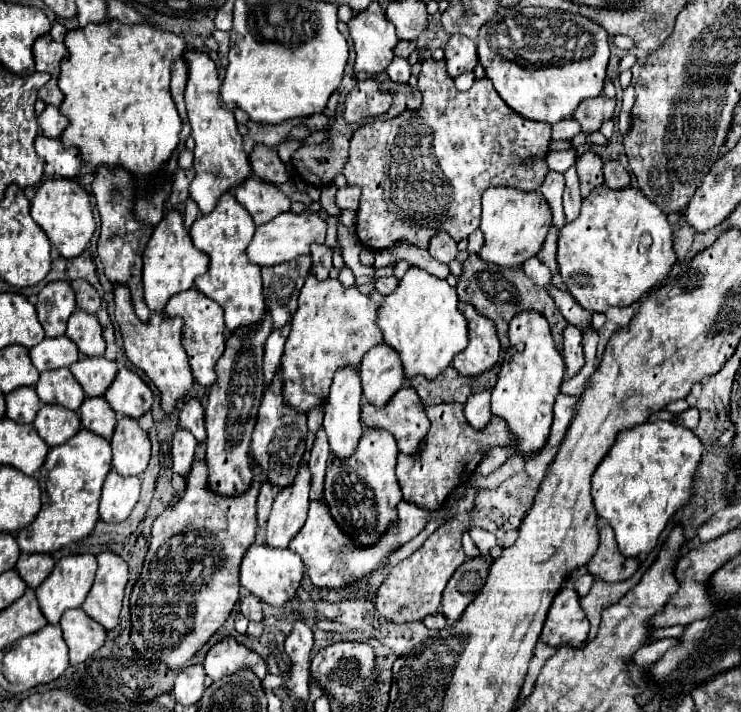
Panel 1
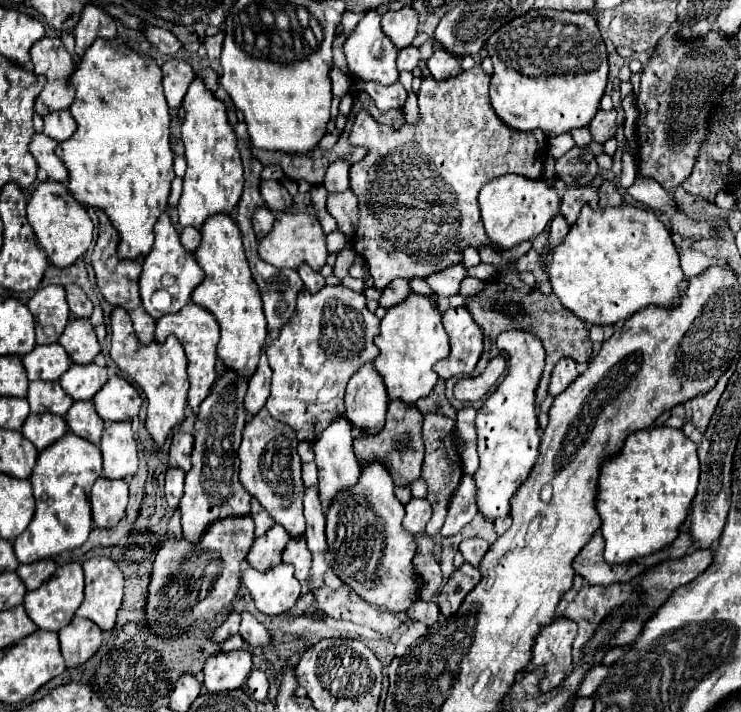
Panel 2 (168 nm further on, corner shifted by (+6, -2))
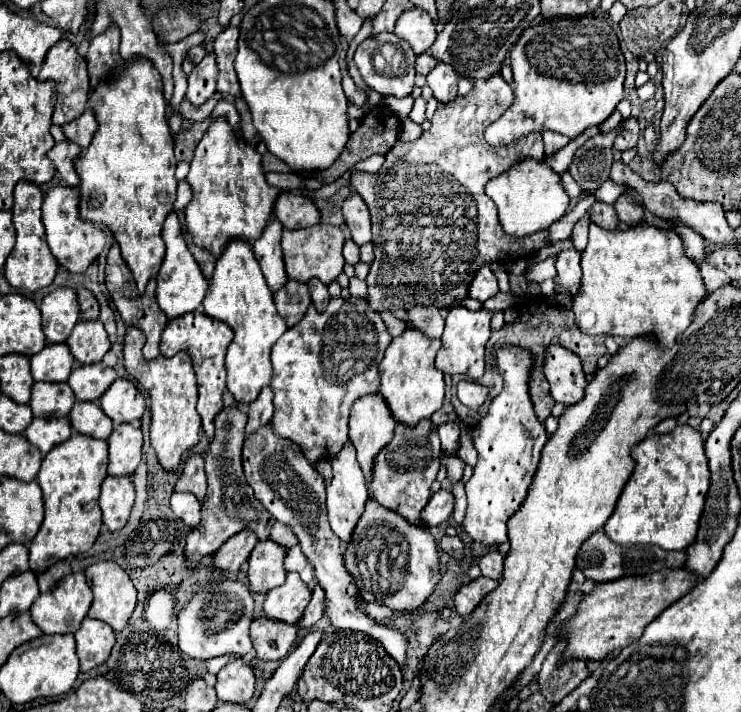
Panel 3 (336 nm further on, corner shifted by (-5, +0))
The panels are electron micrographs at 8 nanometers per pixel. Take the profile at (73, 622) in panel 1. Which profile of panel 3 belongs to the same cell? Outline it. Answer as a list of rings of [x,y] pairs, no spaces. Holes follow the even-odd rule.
[[[84,618],[74,636],[82,672],[96,668],[108,660],[114,646],[114,630],[108,624],[94,618]]]

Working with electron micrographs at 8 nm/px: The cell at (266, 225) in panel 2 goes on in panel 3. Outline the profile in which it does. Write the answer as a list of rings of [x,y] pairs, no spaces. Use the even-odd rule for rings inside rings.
[[[272,218],[260,240],[256,240],[252,244],[254,248],[254,254],[256,254],[256,260],[260,262],[260,268],[262,268],[262,274],[270,286],[270,290],[278,290],[284,280],[286,280],[286,272],[284,272],[284,262],[282,262],[282,250],[280,250],[280,236],[282,236],[282,224],[280,220]]]

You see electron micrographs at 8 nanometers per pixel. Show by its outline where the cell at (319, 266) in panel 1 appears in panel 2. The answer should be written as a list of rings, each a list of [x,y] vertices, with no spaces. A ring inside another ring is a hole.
[[[301,266],[297,272],[299,272],[299,276],[301,276],[305,288],[307,288],[311,294],[319,292],[319,290],[325,286],[325,278],[323,278],[319,272],[309,270],[309,266]]]

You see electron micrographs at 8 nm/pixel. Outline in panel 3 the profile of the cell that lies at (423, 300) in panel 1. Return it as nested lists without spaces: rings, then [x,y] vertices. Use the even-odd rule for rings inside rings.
[[[412,326],[396,336],[386,348],[386,354],[380,362],[380,394],[398,422],[416,426],[422,418],[430,418],[436,410],[440,410],[444,400],[444,374],[434,366],[440,348],[440,340],[428,338],[424,332]]]

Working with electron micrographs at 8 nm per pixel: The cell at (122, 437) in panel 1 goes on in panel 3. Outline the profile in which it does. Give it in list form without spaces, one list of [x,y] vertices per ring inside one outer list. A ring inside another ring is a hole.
[[[120,424],[108,438],[110,446],[110,476],[130,476],[142,458],[142,430],[132,424]]]

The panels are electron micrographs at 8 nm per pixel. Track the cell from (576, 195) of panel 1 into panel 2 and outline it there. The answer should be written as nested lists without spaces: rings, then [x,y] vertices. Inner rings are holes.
[[[559,214],[553,218],[551,228],[549,228],[549,254],[553,252],[553,248],[557,248],[557,244],[561,244],[565,240],[565,234],[569,232],[569,224],[565,222],[565,218]]]

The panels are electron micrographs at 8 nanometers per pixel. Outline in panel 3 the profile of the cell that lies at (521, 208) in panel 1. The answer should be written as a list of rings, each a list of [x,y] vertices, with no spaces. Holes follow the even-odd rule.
[[[522,160],[520,164],[514,164],[512,170],[500,174],[498,178],[492,178],[486,184],[486,194],[498,206],[502,230],[508,236],[516,238],[550,228],[556,220],[560,220],[566,214],[570,204],[570,198],[560,182],[560,176],[552,172],[552,168],[548,168],[546,162],[536,160]]]

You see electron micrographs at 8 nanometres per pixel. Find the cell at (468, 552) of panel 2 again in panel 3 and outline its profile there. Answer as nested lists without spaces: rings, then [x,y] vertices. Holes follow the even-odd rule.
[[[490,550],[488,554],[484,554],[484,556],[478,558],[478,566],[480,566],[480,570],[482,570],[484,576],[498,580],[500,574],[502,574],[502,560],[504,558],[502,558],[502,554],[498,550]]]

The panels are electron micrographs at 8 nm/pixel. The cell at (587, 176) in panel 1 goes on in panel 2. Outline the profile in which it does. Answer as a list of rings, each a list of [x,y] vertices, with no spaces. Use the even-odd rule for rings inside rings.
[[[589,186],[587,188],[569,188],[561,200],[561,214],[569,224],[573,224],[579,218],[581,208],[585,204],[591,204],[595,208],[597,202],[599,202],[599,196],[597,196],[595,188],[589,188]]]

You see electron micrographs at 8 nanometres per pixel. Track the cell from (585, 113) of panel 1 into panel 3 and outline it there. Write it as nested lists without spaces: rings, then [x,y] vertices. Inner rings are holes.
[[[634,116],[626,118],[624,120],[624,130],[616,136],[614,140],[614,148],[618,150],[628,150],[628,148],[634,148],[636,146],[636,140],[640,136],[640,128],[638,128],[638,122]]]

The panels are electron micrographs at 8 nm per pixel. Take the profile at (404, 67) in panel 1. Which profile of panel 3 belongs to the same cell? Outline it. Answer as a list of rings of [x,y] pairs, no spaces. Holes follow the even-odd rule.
[[[386,96],[384,98],[384,104],[396,112],[396,116],[400,116],[400,120],[406,120],[410,110],[412,110],[412,104],[414,104],[414,98],[412,96],[404,96],[404,98],[396,98],[396,96]]]

